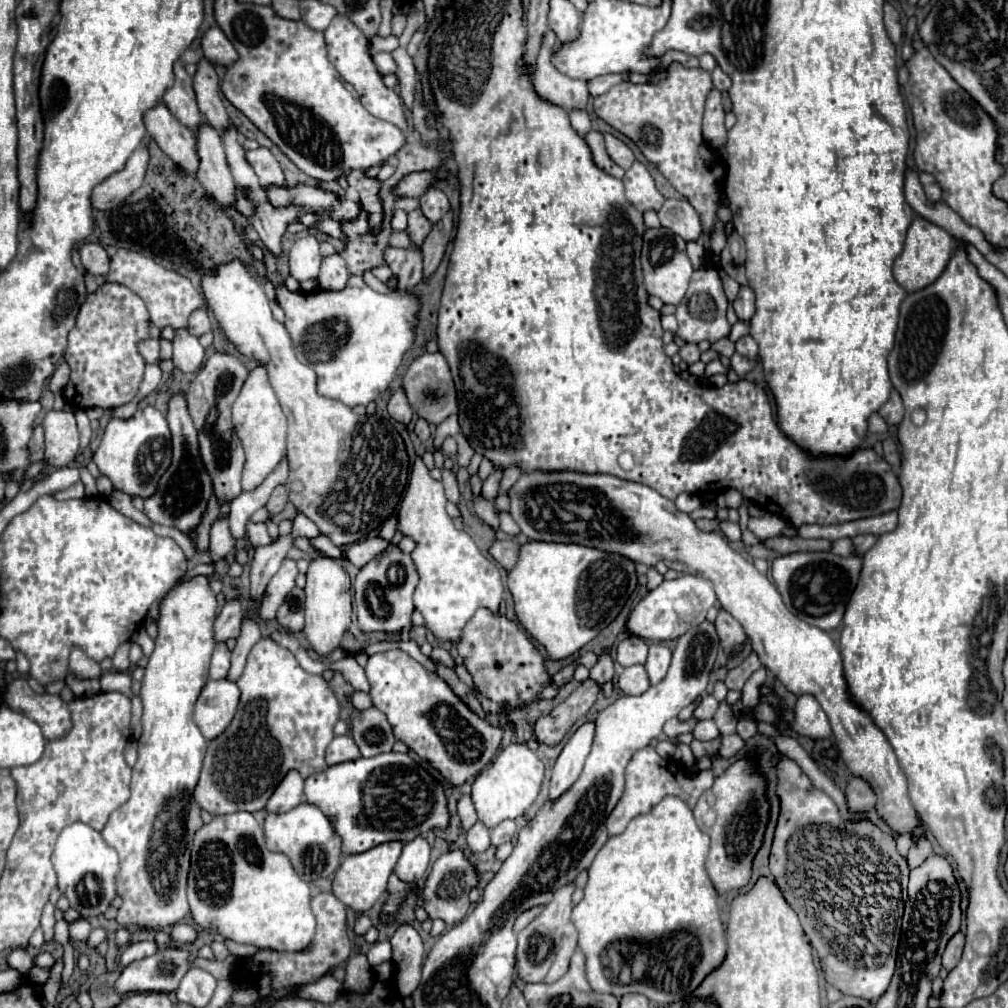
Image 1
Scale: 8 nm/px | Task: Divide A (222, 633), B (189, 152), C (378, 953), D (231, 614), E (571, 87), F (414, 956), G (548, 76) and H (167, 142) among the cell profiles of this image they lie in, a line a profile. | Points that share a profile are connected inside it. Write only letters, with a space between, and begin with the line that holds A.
A D
B H
C
E G
F

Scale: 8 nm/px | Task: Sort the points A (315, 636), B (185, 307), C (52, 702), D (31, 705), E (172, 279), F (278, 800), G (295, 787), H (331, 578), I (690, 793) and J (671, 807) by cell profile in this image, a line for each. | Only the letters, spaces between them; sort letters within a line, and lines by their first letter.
A H
B E
C D
F G
I
J

